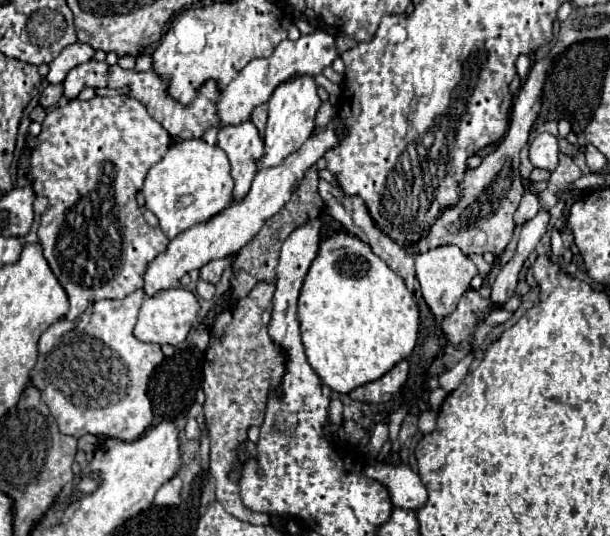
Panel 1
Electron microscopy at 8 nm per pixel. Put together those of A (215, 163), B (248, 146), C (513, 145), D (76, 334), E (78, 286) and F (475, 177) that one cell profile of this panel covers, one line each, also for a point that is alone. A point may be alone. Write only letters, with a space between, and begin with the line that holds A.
A
B
C F
D
E

